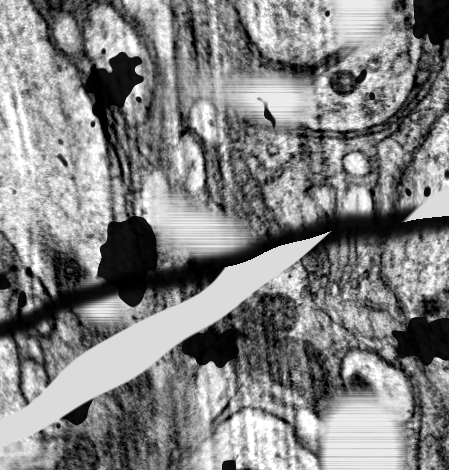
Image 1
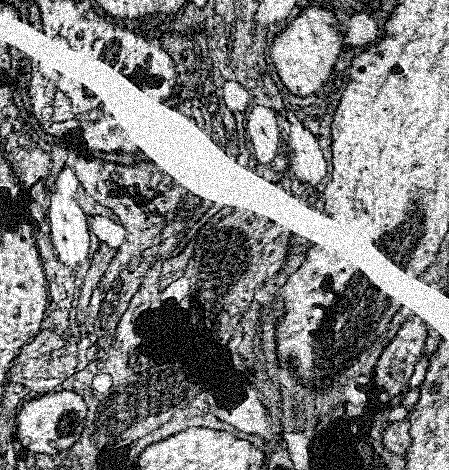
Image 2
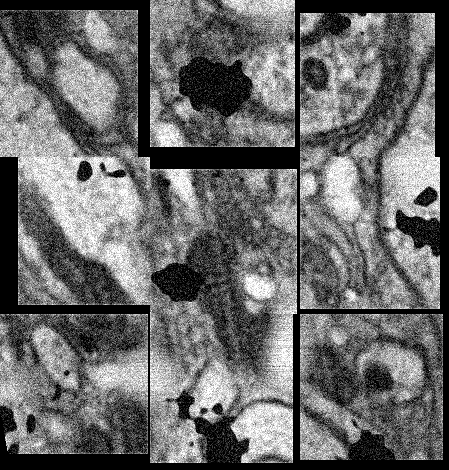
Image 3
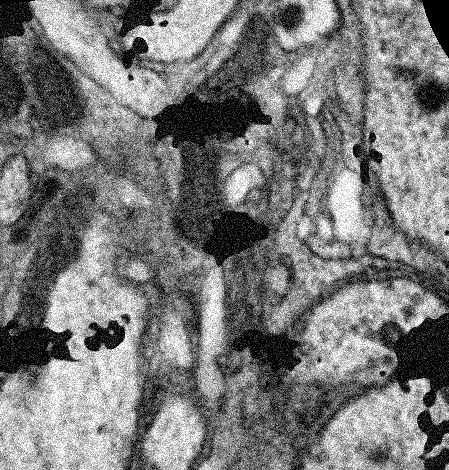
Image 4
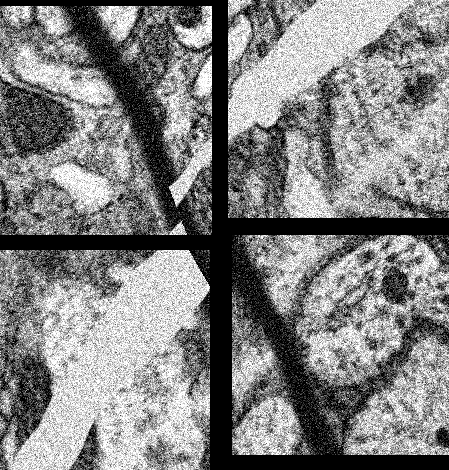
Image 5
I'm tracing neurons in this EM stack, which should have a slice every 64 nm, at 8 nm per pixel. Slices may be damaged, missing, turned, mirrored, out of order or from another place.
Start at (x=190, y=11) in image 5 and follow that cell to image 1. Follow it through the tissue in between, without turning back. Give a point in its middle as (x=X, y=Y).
(x=381, y=391)

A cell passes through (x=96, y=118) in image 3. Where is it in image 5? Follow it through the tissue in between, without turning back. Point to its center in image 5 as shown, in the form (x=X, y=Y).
(x=261, y=441)

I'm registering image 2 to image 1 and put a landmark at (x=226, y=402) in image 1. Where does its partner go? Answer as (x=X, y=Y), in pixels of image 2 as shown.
(x=215, y=413)

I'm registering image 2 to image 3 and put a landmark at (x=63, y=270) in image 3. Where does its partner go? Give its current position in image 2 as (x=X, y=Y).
(x=414, y=237)

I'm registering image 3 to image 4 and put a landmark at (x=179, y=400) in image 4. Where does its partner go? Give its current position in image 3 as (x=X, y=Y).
(x=102, y=115)

